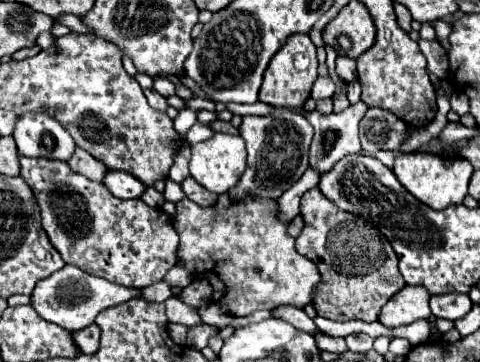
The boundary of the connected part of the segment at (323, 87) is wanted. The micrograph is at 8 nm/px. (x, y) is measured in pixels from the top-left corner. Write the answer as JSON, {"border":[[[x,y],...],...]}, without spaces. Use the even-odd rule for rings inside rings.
{"border":[[[318,77],[312,87],[312,99],[324,99],[334,95],[334,81],[330,77]]]}

